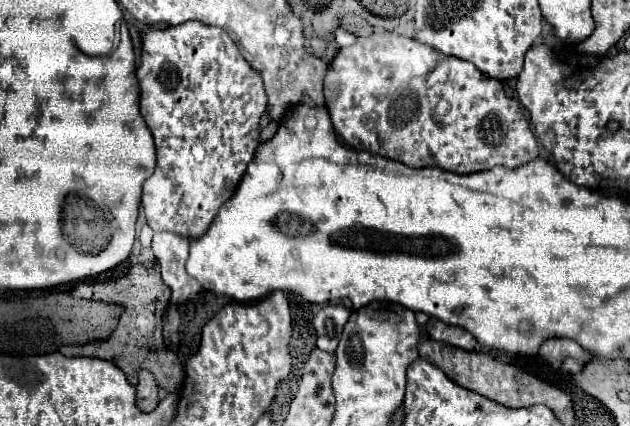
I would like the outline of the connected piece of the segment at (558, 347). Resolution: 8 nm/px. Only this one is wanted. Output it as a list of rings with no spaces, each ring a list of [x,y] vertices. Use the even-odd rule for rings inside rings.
[[[547,339],[539,349],[539,357],[545,359],[545,362],[555,369],[560,369],[561,363],[567,357],[573,357],[585,363],[591,359],[591,355],[571,339]]]

